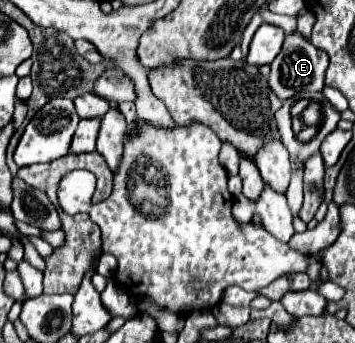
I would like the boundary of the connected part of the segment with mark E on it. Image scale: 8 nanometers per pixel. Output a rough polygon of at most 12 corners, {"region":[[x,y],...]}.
{"region":[[297,30],[271,62],[277,98],[319,92],[327,52]]}

